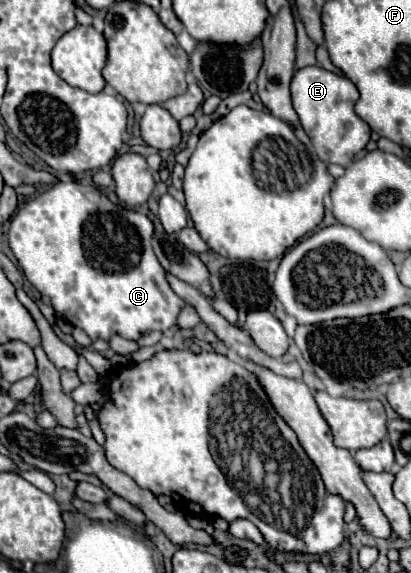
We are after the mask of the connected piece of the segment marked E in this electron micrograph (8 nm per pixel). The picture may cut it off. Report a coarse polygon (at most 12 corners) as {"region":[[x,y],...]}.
{"region":[[320,66],[294,72],[290,94],[322,162],[348,166],[372,130],[360,94]]}

